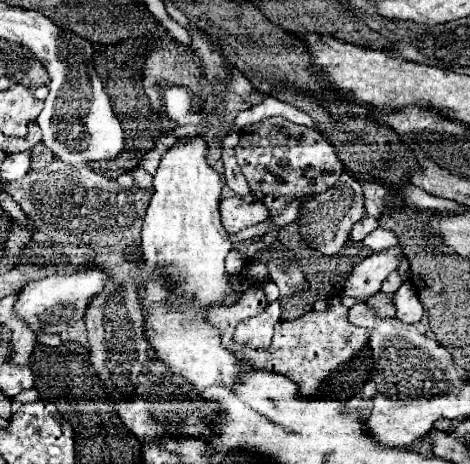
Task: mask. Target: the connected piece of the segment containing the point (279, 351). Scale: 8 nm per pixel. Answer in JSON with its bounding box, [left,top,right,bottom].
[222,296,368,398]

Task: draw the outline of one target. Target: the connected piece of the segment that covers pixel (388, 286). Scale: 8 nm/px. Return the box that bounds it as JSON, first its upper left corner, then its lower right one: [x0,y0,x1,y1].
[381,270,403,293]

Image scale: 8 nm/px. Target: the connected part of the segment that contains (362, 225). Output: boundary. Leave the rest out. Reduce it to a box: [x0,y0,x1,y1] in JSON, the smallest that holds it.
[350,214,378,242]

